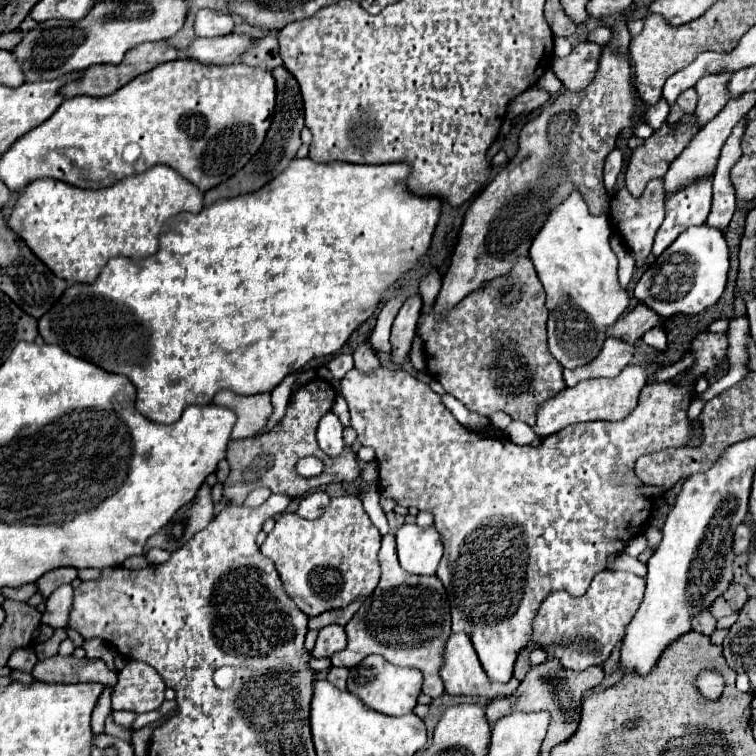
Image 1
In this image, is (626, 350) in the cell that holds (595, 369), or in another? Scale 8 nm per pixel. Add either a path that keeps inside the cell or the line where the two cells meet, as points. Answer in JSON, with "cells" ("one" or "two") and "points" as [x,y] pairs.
{"cells":"one","points":[[608,352]]}

